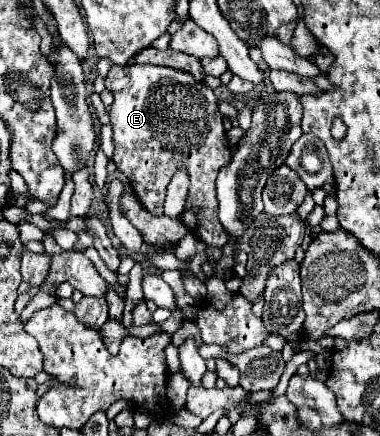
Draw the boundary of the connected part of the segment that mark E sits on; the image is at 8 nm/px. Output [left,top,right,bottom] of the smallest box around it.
[106,64,232,248]

